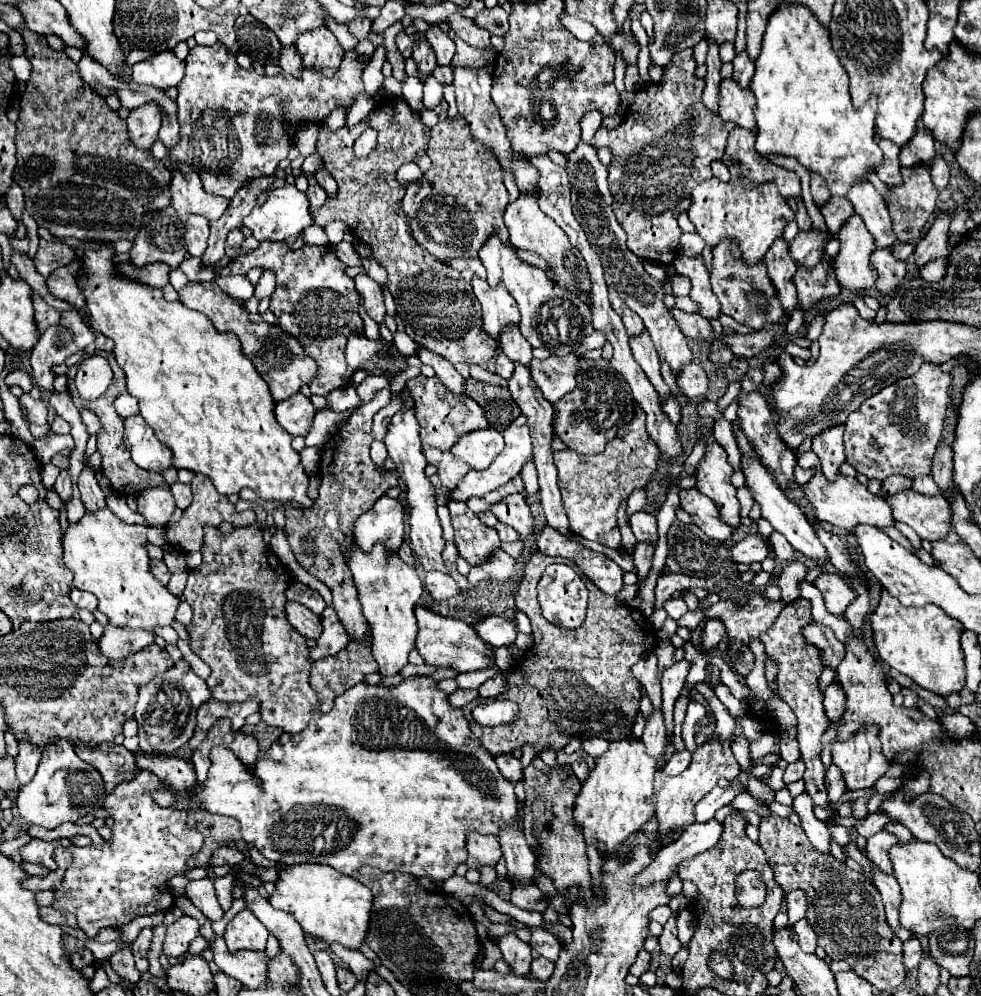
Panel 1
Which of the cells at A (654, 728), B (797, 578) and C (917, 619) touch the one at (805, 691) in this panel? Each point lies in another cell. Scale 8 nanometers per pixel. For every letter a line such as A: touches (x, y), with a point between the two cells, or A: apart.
A: apart
B: touches (792, 601)
C: apart

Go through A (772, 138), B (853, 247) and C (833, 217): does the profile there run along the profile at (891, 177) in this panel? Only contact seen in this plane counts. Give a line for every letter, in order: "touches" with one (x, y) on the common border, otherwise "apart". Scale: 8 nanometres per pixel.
A: touches (881, 153)
B: apart
C: apart

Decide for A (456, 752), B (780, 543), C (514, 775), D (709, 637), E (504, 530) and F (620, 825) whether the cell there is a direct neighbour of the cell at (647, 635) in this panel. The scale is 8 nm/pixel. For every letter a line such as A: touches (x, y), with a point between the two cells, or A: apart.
A: touches (474, 734)
B: apart
C: touches (503, 754)
D: apart
E: apart
F: touches (619, 738)

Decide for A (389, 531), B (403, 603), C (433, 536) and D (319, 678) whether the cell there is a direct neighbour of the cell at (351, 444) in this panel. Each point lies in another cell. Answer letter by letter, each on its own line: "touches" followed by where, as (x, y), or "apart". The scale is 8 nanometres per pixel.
A: touches (362, 514)
B: touches (354, 582)
C: touches (397, 476)
D: touches (360, 638)

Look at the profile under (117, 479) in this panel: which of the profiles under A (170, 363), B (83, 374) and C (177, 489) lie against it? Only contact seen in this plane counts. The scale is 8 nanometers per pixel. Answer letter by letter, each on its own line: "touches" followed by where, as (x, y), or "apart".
A: touches (123, 375)
B: touches (82, 396)
C: apart

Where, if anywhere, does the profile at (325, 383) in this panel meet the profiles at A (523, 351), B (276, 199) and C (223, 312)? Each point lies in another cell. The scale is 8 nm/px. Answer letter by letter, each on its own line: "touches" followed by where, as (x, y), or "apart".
A: apart
B: touches (271, 240)
C: touches (302, 348)

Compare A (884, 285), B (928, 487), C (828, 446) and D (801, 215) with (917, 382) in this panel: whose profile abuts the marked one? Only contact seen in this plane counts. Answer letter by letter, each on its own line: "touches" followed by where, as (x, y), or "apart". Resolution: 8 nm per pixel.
A: apart
B: touches (921, 475)
C: touches (843, 442)
D: apart

